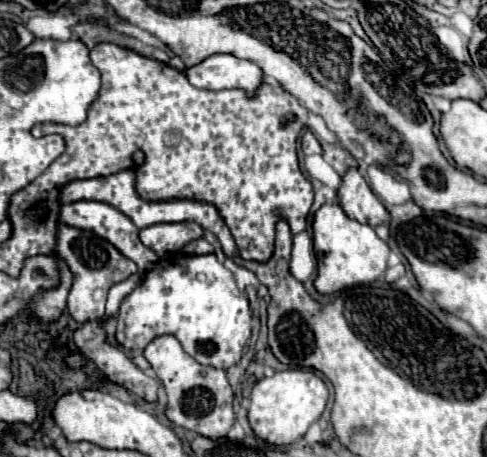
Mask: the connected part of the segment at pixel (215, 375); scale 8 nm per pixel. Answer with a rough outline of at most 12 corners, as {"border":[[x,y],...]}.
{"border":[[174,336],[144,358],[168,394],[166,416],[210,440],[234,424],[224,370],[198,364]]}

